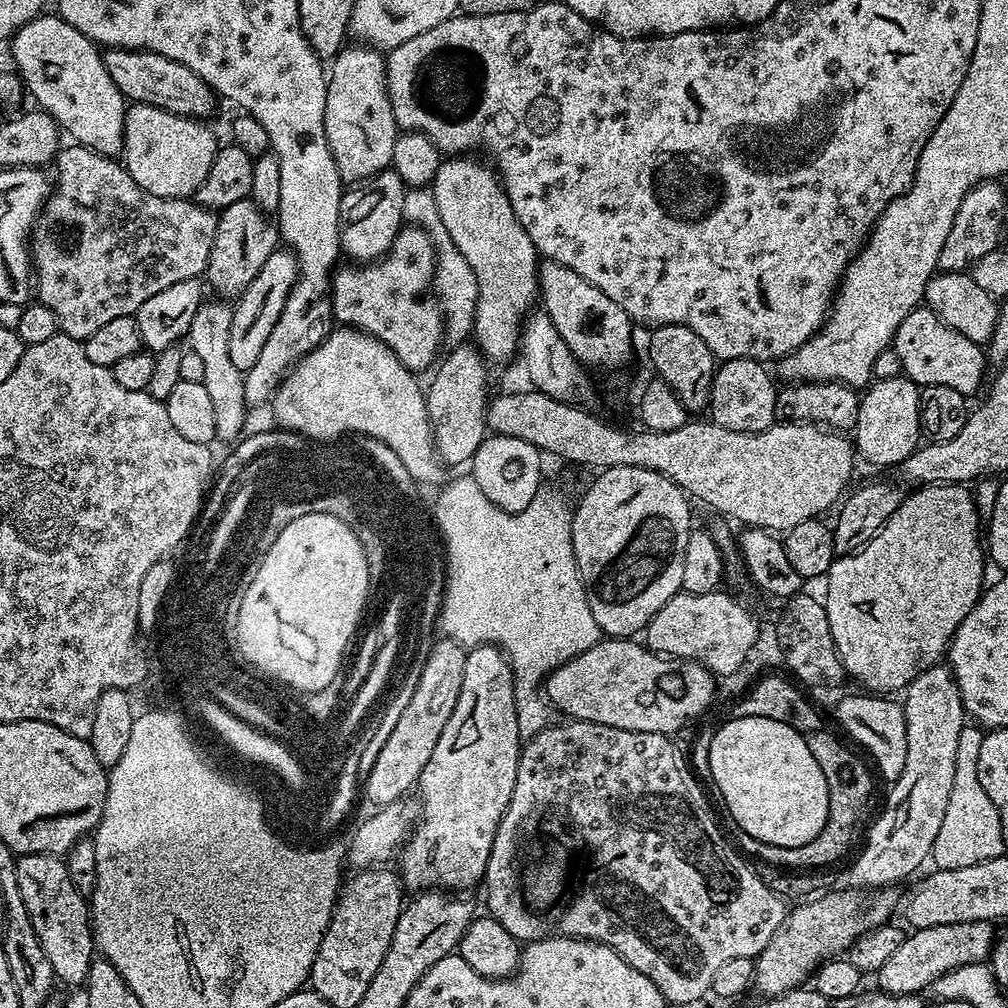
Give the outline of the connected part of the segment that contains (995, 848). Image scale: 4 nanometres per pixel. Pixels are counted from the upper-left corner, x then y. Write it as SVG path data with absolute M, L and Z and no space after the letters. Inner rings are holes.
M956 764L950 799L930 855L933 865L937 869L974 866L1003 855L1005 850L1001 818L977 778L977 764L972 764L972 768L960 768Z

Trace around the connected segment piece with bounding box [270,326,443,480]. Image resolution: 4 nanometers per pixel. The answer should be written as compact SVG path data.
M337 327L328 333L328 337L313 352L306 354L292 367L291 372L284 377L284 383L276 389L276 395L270 401L270 409L272 408L273 414L276 415L277 425L281 429L292 425L293 428L300 428L300 431L310 432L316 436L331 436L335 432L342 432L345 428L360 428L363 431L372 432L373 435L386 440L385 446L388 450L399 453L402 457L402 463L411 468L416 476L420 476L420 479L436 480L443 469L442 461L436 454L436 445L432 443L432 420L428 417L428 401L425 394L419 394L416 391L416 385L408 378L407 372L400 368L401 364L402 362L398 362L396 355L381 340L375 340L373 336L367 336L365 332L358 332L355 328Z

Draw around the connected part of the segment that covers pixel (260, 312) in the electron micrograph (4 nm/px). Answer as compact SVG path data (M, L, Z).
M277 250L266 258L266 266L258 270L258 278L254 278L254 282L250 282L248 289L235 301L230 326L230 359L240 372L249 372L254 362L258 362L258 354L262 354L262 346L266 346L266 338L270 338L270 332L286 306L296 273L295 256L287 250Z

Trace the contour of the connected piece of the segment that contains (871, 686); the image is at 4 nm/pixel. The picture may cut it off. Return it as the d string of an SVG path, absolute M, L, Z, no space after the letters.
M930 484L920 486L913 494L905 495L904 501L894 510L894 514L878 530L878 534L859 552L851 552L849 556L837 556L828 567L826 581L828 589L822 595L822 603L826 610L826 618L830 622L830 634L834 634L834 646L840 656L845 673L852 676L860 684L865 684L867 691L872 694L896 694L908 687L916 676L922 674L932 665L939 665L942 657L947 653L948 643L958 630L962 618L974 610L982 589L985 587L984 564L986 565L986 548L982 543L982 517L976 510L973 493L963 484Z

